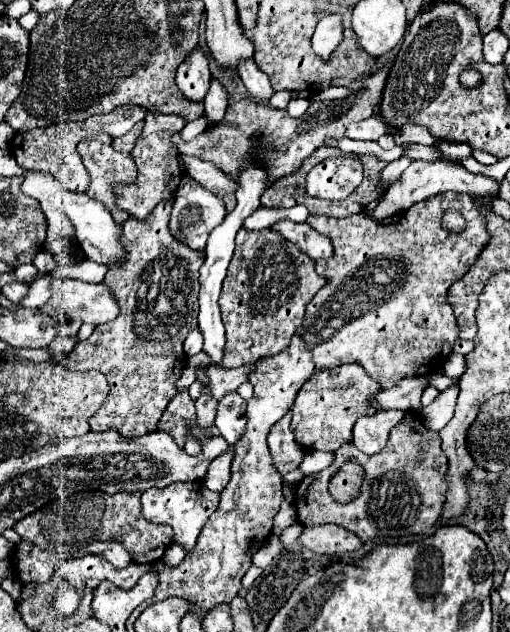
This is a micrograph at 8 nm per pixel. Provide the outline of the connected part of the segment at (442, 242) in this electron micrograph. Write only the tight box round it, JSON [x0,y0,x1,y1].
[149,194,491,612]

